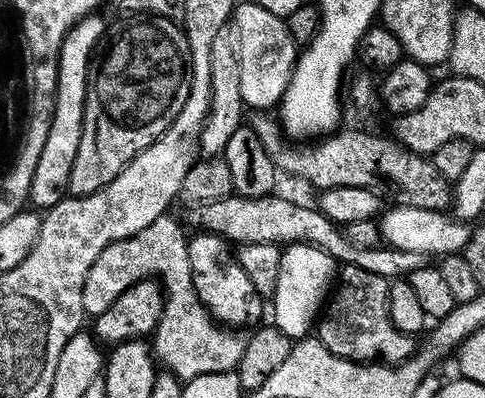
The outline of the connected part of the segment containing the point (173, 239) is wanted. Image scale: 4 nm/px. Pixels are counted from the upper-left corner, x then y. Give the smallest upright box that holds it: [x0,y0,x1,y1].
[83,217,244,380]

